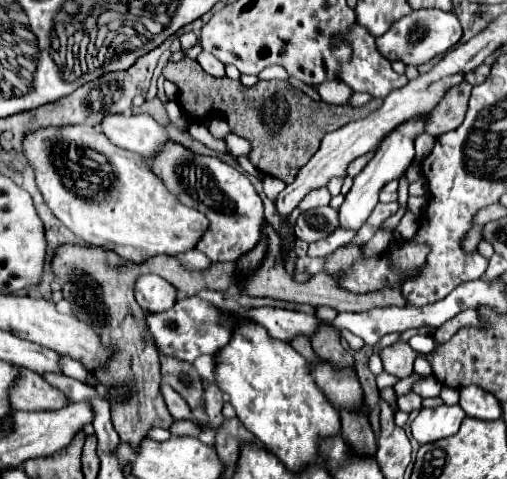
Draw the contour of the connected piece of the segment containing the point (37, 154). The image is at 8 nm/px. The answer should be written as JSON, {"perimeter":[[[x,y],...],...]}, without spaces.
{"perimeter":[[[123,113],[103,115],[99,127],[109,139],[91,125],[49,125],[25,135],[23,155],[27,157],[35,173],[37,187],[53,215],[59,217],[59,221],[85,243],[107,247],[135,263],[141,263],[143,259],[149,259],[153,255],[177,255],[193,249],[197,239],[209,227],[207,217],[191,207],[181,205],[179,199],[175,199],[175,195],[167,191],[163,181],[151,173],[145,159],[155,155],[159,145],[167,139],[165,129],[151,115],[127,117]]]}

